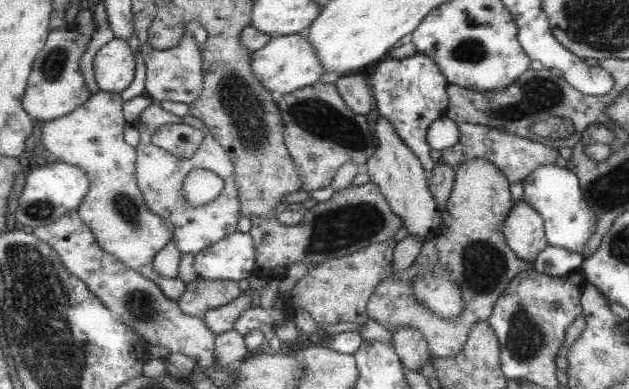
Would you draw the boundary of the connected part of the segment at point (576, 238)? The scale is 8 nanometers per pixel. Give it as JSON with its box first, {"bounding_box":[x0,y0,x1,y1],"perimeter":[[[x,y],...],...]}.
{"bounding_box":[522,164,596,254],"perimeter":[[[555,164],[541,165],[522,181],[522,198],[532,205],[544,220],[544,236],[548,245],[581,254],[585,242],[596,230],[596,215],[585,201],[578,177]]]}

